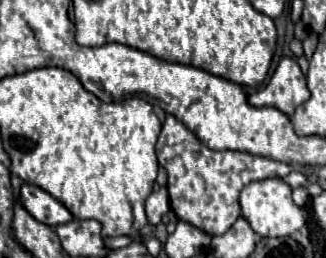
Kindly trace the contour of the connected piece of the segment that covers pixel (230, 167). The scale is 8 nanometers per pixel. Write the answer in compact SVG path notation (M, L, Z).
M167 115L159 141L157 159L169 175L169 201L177 219L201 227L207 235L223 235L239 217L239 193L245 185L269 177L285 177L295 167L289 163L273 161L267 157L241 153L241 151L213 151L203 145L183 123L173 115Z

